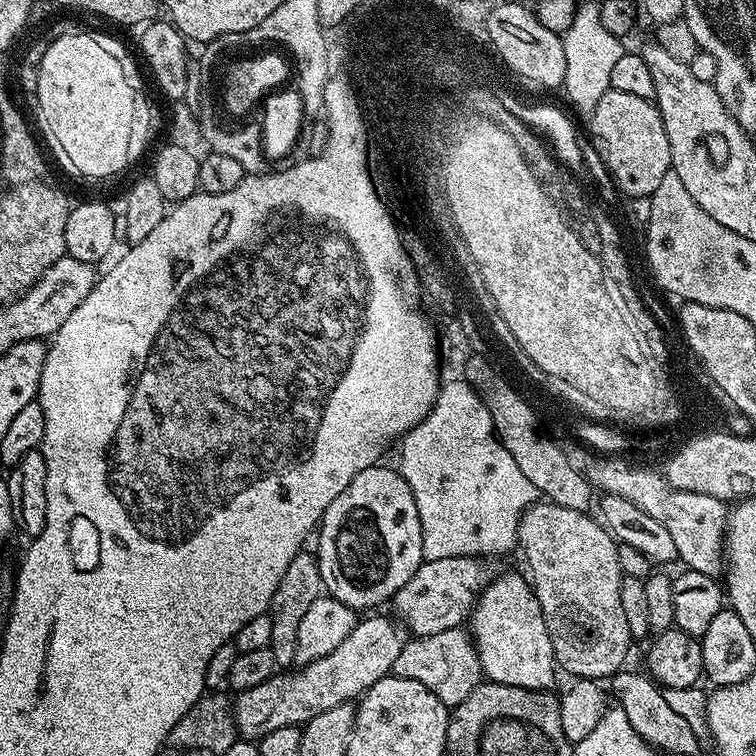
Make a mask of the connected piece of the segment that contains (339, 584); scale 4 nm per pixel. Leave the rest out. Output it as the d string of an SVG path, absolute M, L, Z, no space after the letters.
M373 466L362 470L326 506L324 517L318 525L320 545L315 550L316 564L320 567L320 583L323 591L338 602L357 610L376 610L379 604L387 605L393 596L414 578L414 570L425 561L422 550L422 522L418 518L418 506L414 494L395 467Z

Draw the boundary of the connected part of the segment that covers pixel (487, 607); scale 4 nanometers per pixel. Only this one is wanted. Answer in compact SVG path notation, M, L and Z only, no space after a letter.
M504 572L489 583L476 599L470 617L470 635L476 645L476 653L480 656L483 675L493 684L505 684L515 688L531 688L548 690L553 686L558 673L554 646L550 642L550 630L546 630L546 618L542 614L542 606L538 606L538 598L532 585L523 575L516 572Z

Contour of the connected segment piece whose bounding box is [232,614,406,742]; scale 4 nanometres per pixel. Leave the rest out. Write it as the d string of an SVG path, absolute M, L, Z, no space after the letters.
M368 614L346 634L346 638L322 658L311 660L303 665L304 672L292 672L289 676L273 674L261 685L244 692L236 692L232 700L232 716L236 720L236 730L241 737L253 742L270 734L270 730L279 730L282 726L303 726L318 718L322 710L330 706L351 704L359 701L374 682L391 673L398 654L406 642L406 632L395 619L387 620L380 614Z

